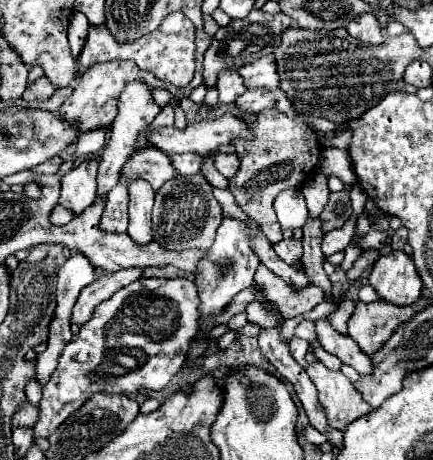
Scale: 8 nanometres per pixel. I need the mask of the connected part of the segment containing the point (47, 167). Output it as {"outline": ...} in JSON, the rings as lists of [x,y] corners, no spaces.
{"outline":[[[56,156],[36,167],[32,167],[31,170],[36,174],[55,174],[58,172],[62,160],[60,157]]]}

